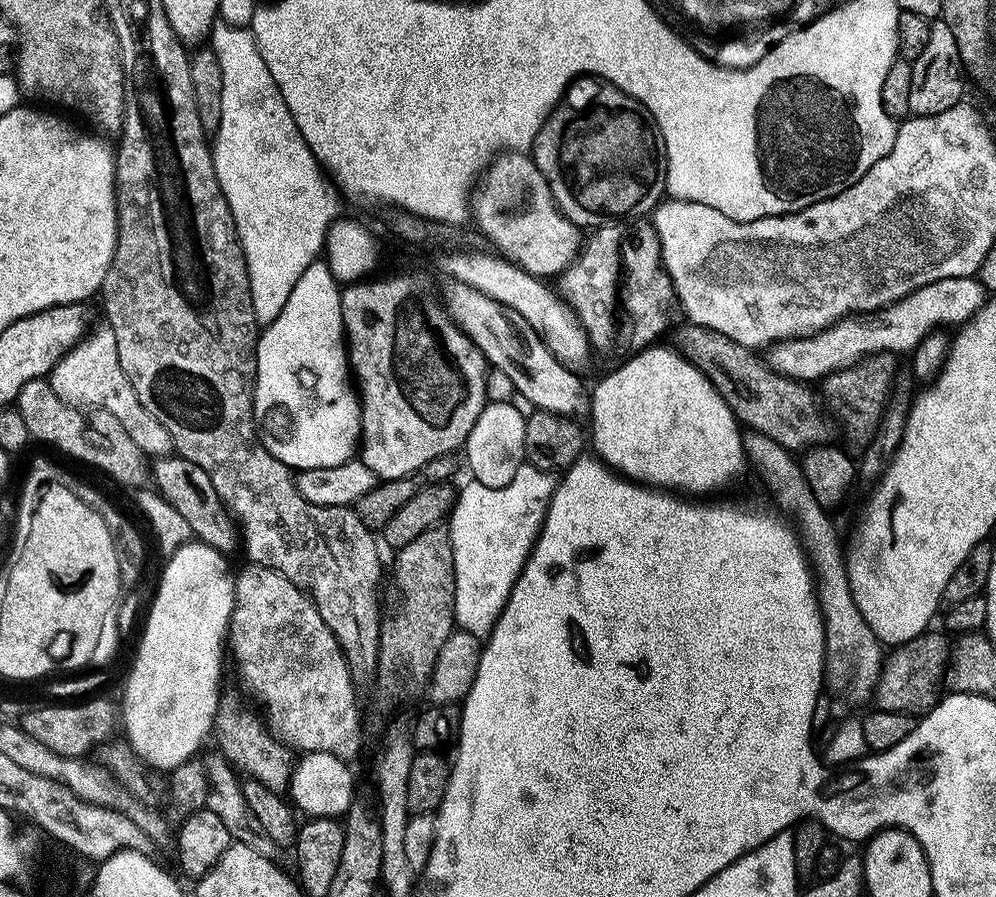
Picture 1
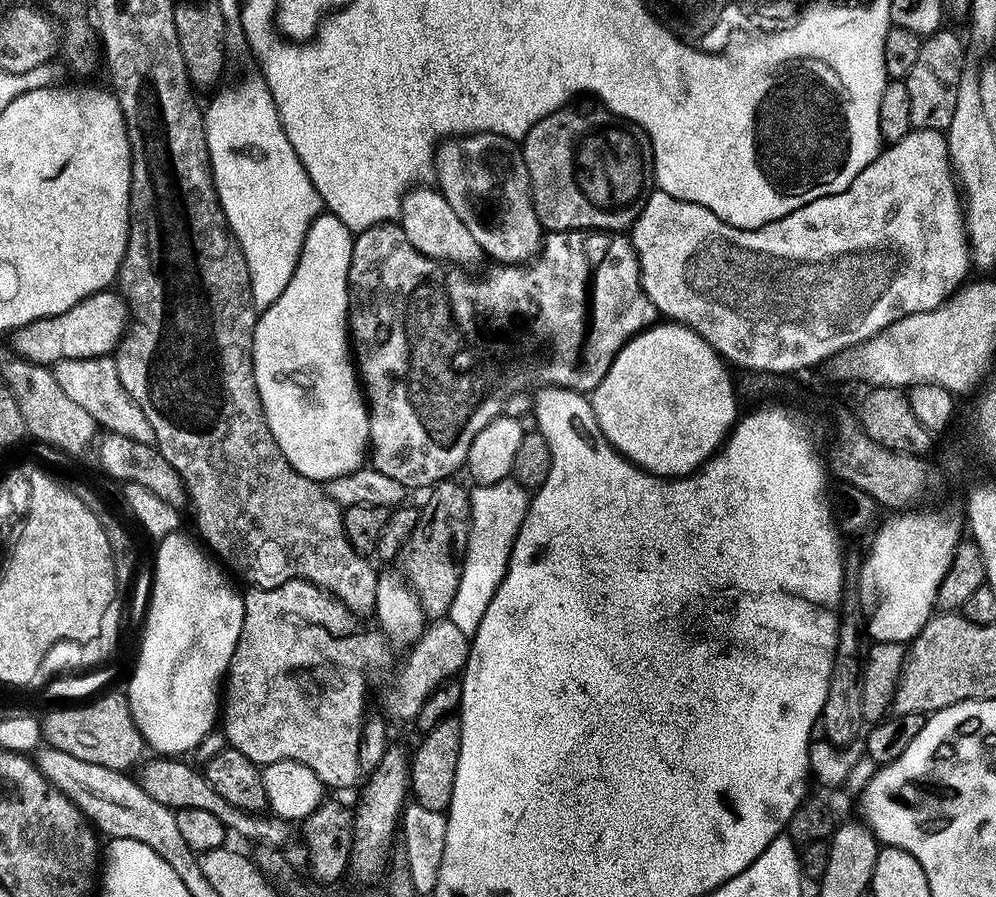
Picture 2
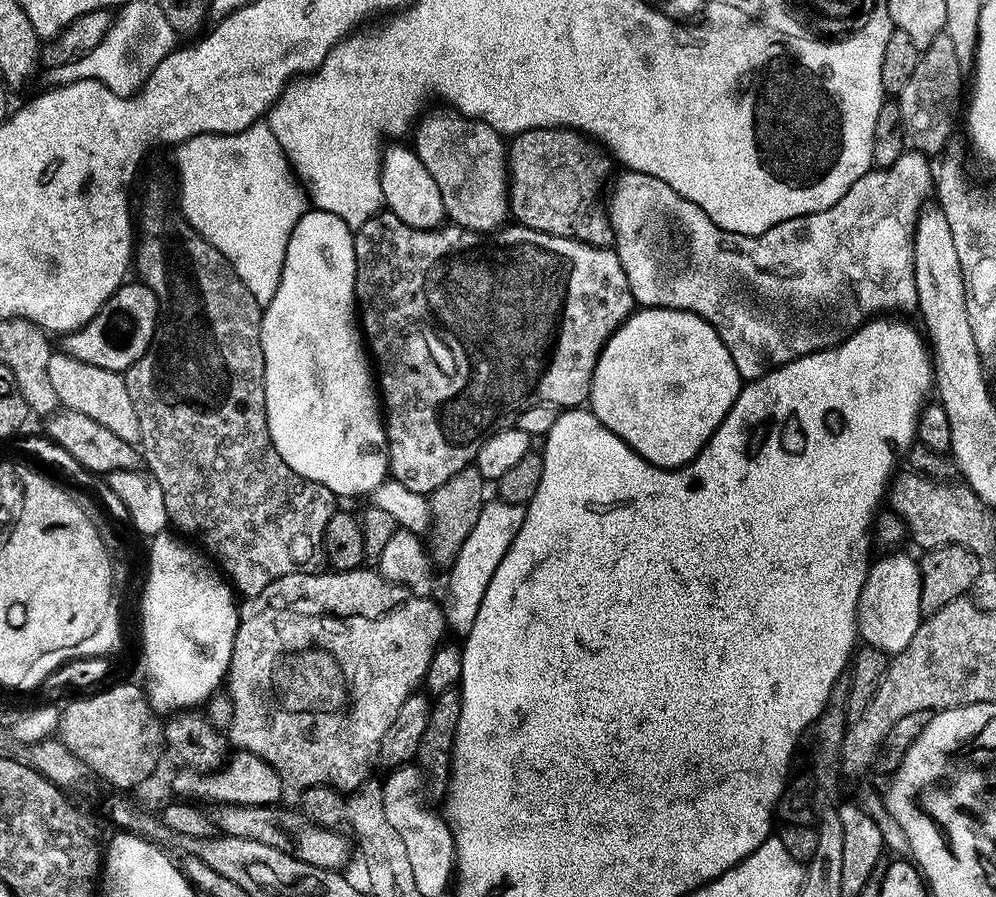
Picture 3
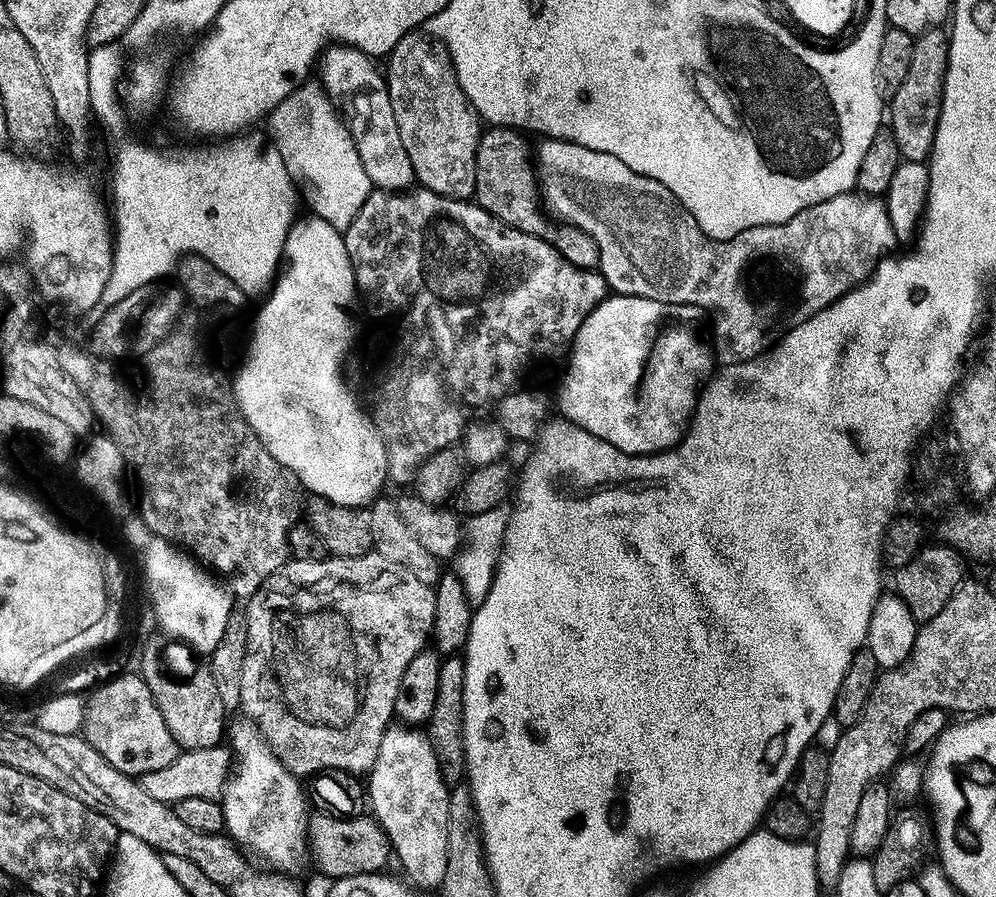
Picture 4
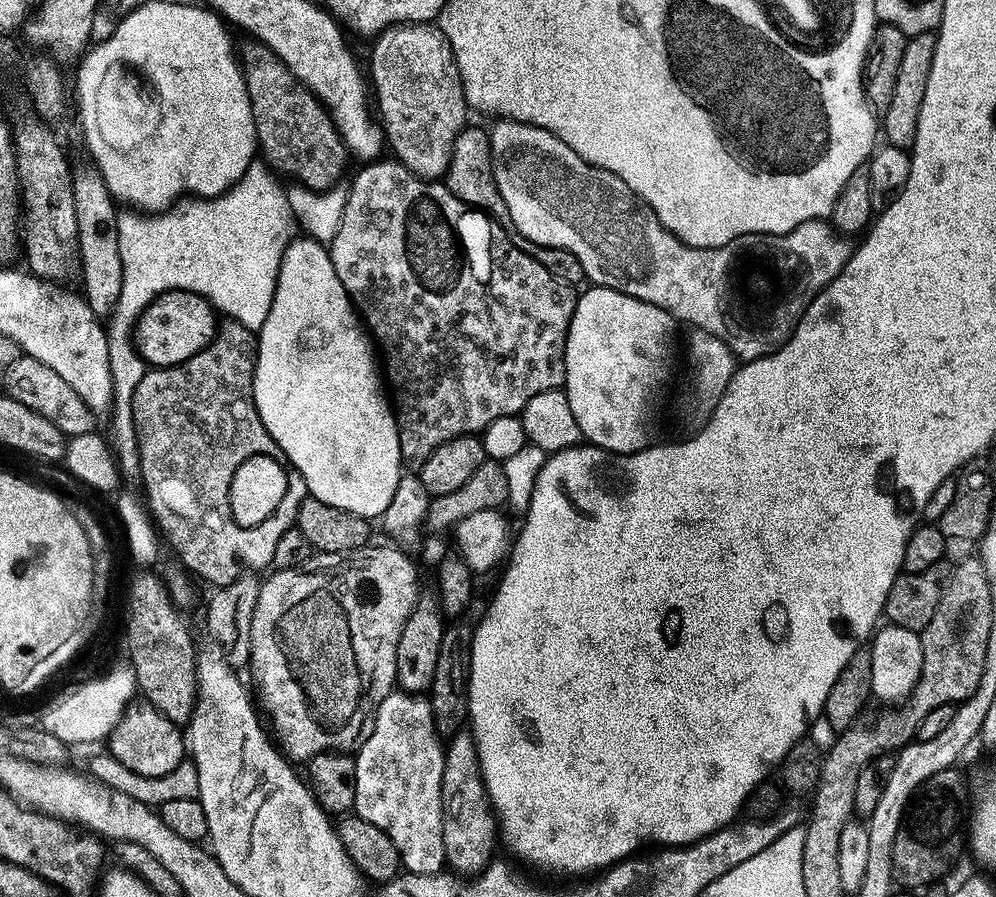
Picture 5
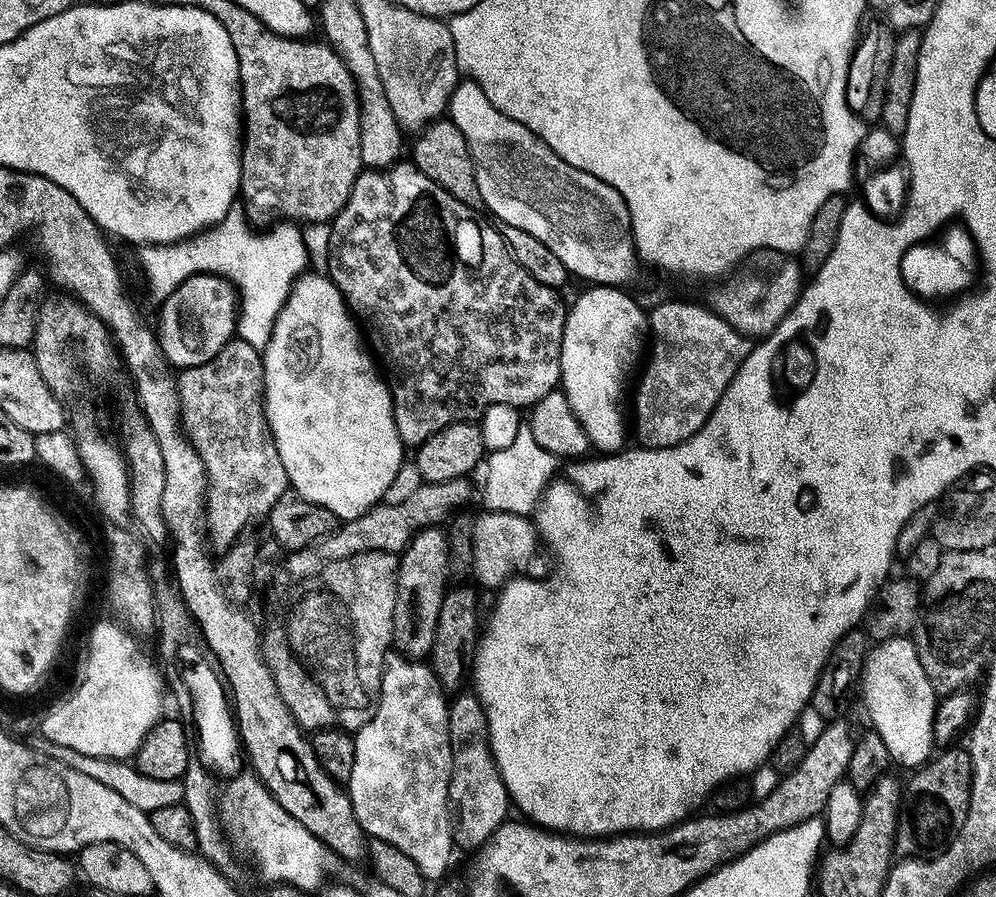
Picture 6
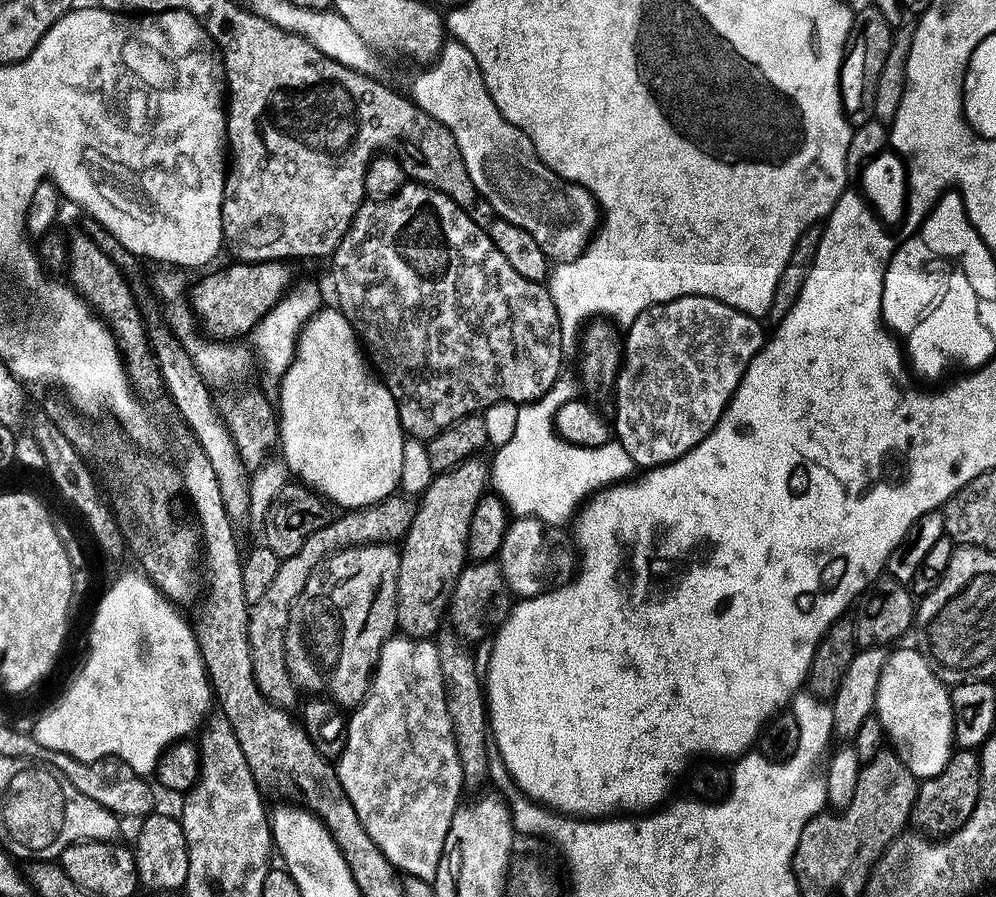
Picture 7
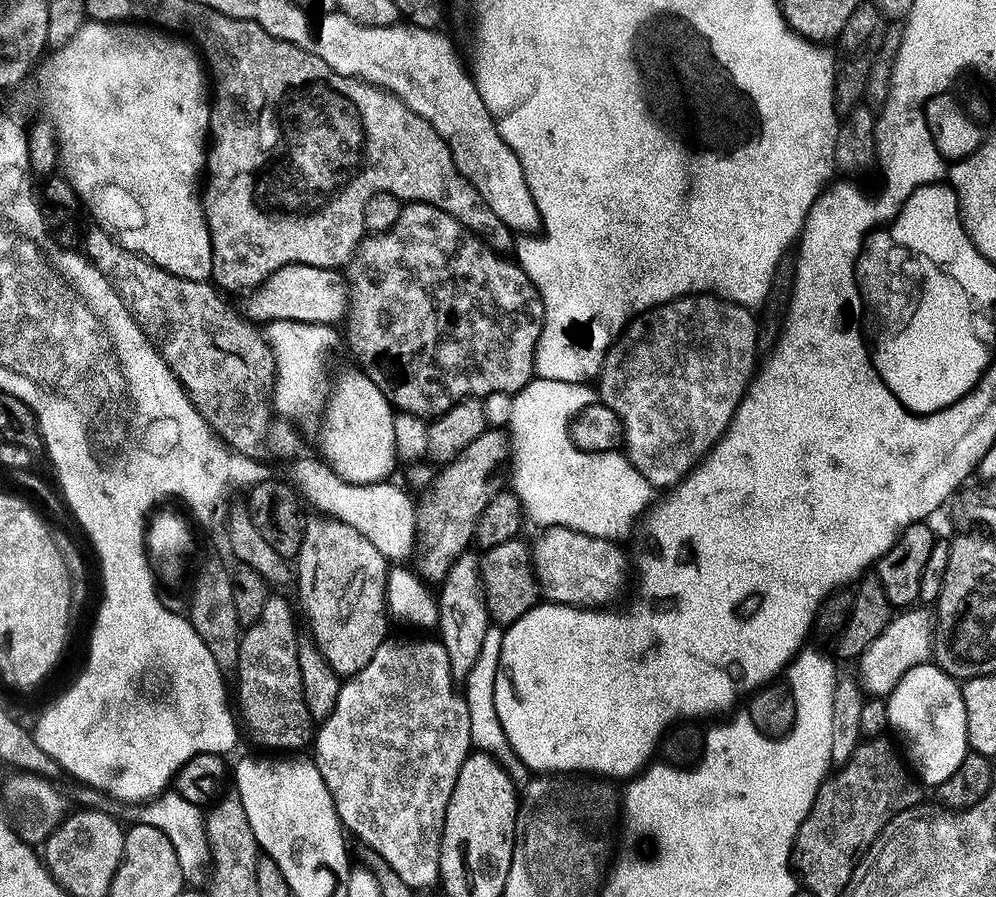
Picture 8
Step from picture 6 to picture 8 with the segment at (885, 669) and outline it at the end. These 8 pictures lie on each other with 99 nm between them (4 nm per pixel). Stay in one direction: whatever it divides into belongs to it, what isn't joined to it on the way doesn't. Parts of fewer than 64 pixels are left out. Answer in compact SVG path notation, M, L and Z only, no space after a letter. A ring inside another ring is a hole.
M925 662L902 674L898 686L888 693L886 703L888 728L904 739L908 747L907 759L910 764L912 759L914 772L916 767L915 775L929 786L946 782L946 778L962 766L970 751L966 738L966 706L962 702L960 684L935 663Z

